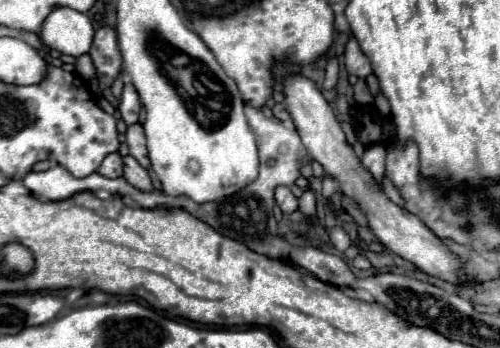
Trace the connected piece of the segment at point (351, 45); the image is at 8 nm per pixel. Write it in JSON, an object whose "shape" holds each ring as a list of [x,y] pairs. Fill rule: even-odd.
{"shape":[[[351,39],[345,47],[345,67],[349,75],[357,75],[359,79],[365,79],[371,73],[371,63],[359,49],[359,43]]]}

